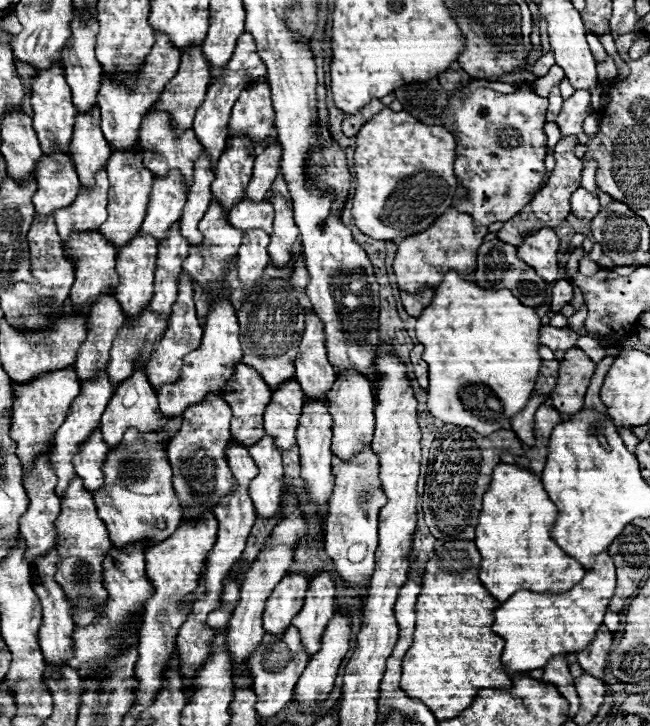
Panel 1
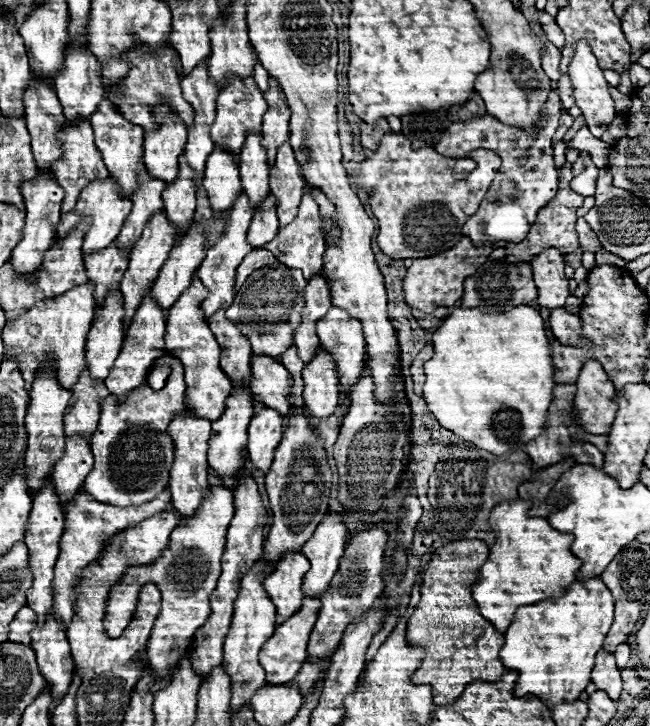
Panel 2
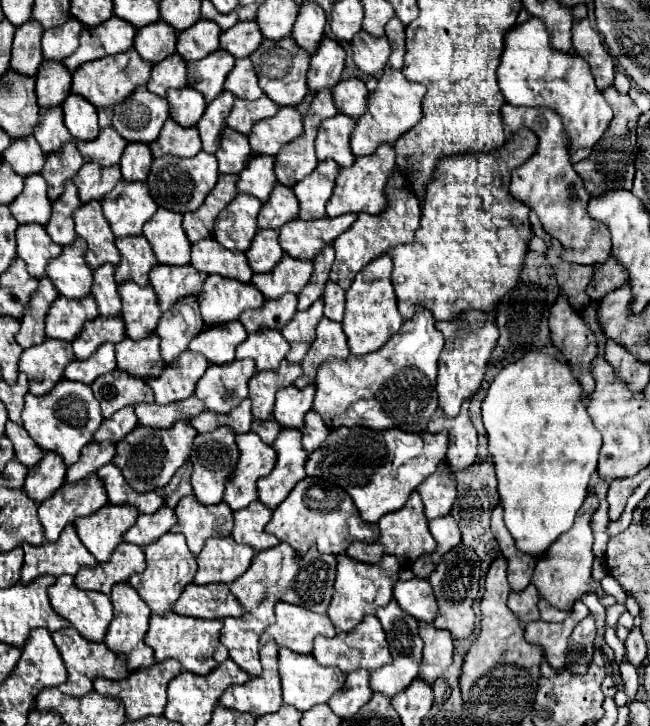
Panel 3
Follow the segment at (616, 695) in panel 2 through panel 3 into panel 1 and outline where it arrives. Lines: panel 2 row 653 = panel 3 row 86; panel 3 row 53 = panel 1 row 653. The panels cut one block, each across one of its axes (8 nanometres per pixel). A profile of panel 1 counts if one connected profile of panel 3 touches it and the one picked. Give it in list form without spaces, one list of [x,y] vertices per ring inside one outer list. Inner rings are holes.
[[[602,624],[602,626],[598,626],[598,630],[594,634],[594,640],[584,650],[580,650],[576,654],[580,666],[588,674],[592,674],[596,678],[604,678],[610,646],[612,646],[612,632]]]

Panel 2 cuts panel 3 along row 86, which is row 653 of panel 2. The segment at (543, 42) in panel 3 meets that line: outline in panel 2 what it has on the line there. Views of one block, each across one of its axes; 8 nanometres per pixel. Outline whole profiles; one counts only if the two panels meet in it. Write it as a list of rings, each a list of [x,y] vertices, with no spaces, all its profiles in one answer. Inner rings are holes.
[[[600,578],[574,582],[562,598],[548,598],[518,608],[500,650],[502,664],[518,672],[514,696],[540,696],[550,708],[576,702],[590,684],[594,656],[604,644],[612,618],[614,598]]]

